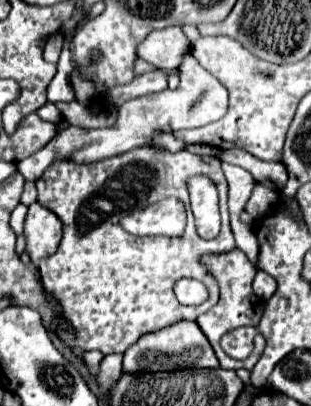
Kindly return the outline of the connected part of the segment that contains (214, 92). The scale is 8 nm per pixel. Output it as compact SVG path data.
M185 54L185 60L179 66L179 70L181 70L179 74L181 86L177 90L163 90L159 98L137 98L137 100L125 102L117 110L115 124L109 128L87 130L87 128L71 126L59 132L45 148L17 162L17 170L25 176L25 180L37 180L53 160L71 158L80 164L91 163L101 158L123 154L133 146L145 146L149 140L153 140L153 136L183 130L183 128L199 128L223 118L227 112L227 100L229 100L225 86L215 76L211 76L191 54Z

